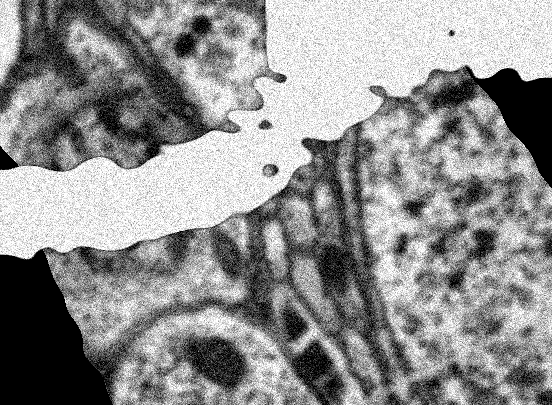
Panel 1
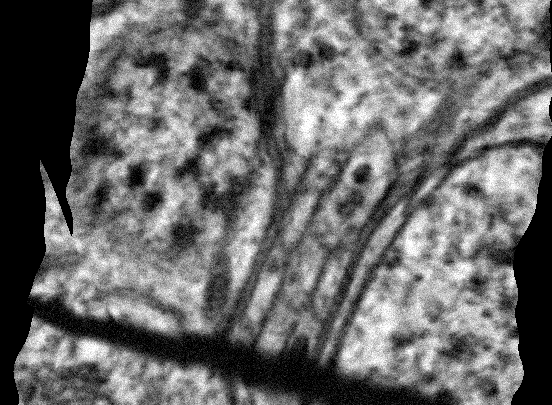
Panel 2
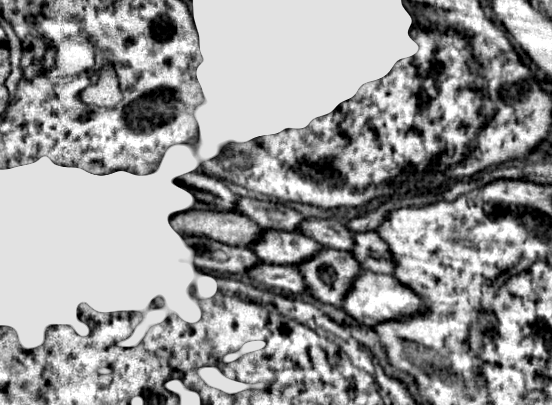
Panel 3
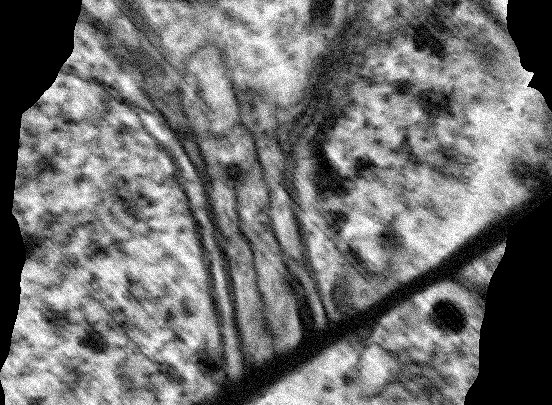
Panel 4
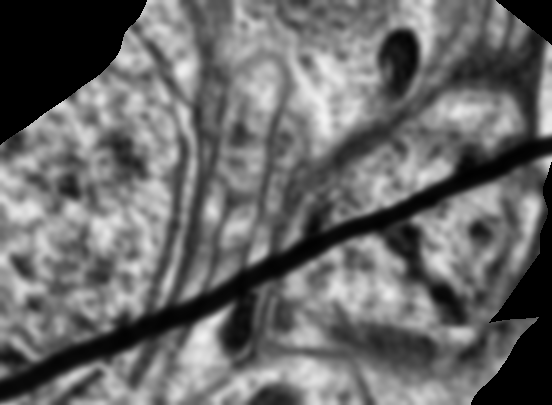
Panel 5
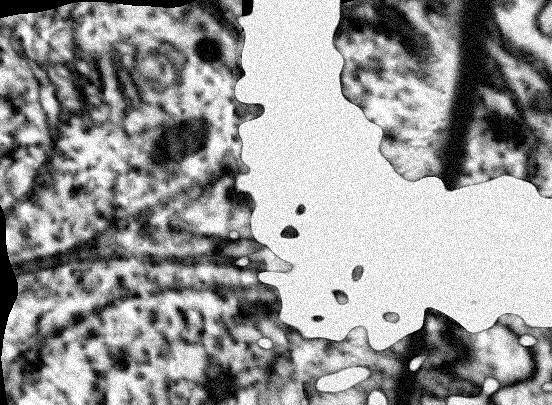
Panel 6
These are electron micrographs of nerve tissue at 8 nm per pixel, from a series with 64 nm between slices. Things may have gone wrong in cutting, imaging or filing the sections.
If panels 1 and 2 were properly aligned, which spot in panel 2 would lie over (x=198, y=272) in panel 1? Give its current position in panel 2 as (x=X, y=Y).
(x=185, y=273)

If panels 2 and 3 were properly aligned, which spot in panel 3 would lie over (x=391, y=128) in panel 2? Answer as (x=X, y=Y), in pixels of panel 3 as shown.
(x=403, y=308)

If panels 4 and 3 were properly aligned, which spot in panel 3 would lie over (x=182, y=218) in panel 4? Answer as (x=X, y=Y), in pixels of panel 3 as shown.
(x=277, y=323)

